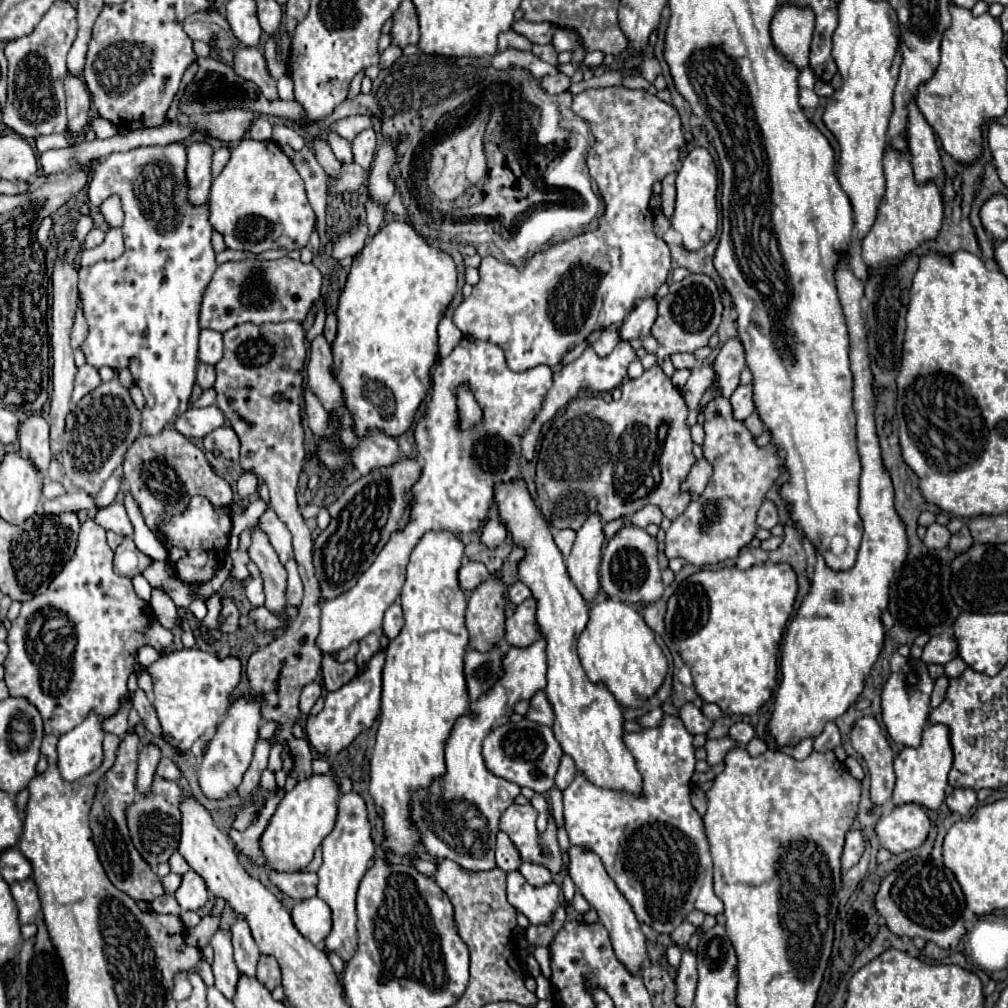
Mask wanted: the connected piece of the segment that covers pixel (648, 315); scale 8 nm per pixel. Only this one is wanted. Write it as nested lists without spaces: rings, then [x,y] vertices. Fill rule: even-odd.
[[[653,298],[643,300],[637,304],[637,308],[623,320],[619,328],[619,340],[633,340],[633,338],[643,338],[649,334],[653,322],[657,318],[657,304]]]

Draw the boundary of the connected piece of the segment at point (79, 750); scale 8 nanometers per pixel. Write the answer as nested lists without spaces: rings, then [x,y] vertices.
[[[89,714],[77,728],[59,738],[57,768],[65,782],[75,782],[101,766],[101,740],[105,736],[101,724],[97,714]]]

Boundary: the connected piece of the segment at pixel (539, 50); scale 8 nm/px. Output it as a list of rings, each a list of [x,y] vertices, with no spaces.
[[[535,44],[531,52],[533,52],[537,58],[541,58],[543,62],[549,62],[549,64],[557,64],[557,52],[555,52],[553,44],[545,44],[545,46],[539,46],[539,44]]]

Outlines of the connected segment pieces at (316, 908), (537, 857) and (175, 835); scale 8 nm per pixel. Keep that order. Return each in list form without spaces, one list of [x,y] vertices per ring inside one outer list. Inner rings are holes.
[[[307,898],[293,906],[291,918],[295,928],[311,944],[319,946],[331,932],[331,910],[321,898]]]
[[[511,804],[503,812],[499,820],[499,828],[509,834],[523,862],[541,864],[555,876],[561,872],[561,852],[557,846],[557,836],[539,836],[535,828],[535,820],[537,820],[537,810],[531,804],[525,806]],[[539,844],[545,844],[551,856],[541,856]]]
[[[155,776],[153,780],[153,790],[147,798],[139,798],[139,806],[131,806],[127,814],[129,830],[131,830],[131,840],[139,854],[149,862],[149,864],[161,864],[167,862],[169,856],[177,850],[179,846],[179,834],[181,834],[181,788],[177,782],[165,780],[161,776]]]

